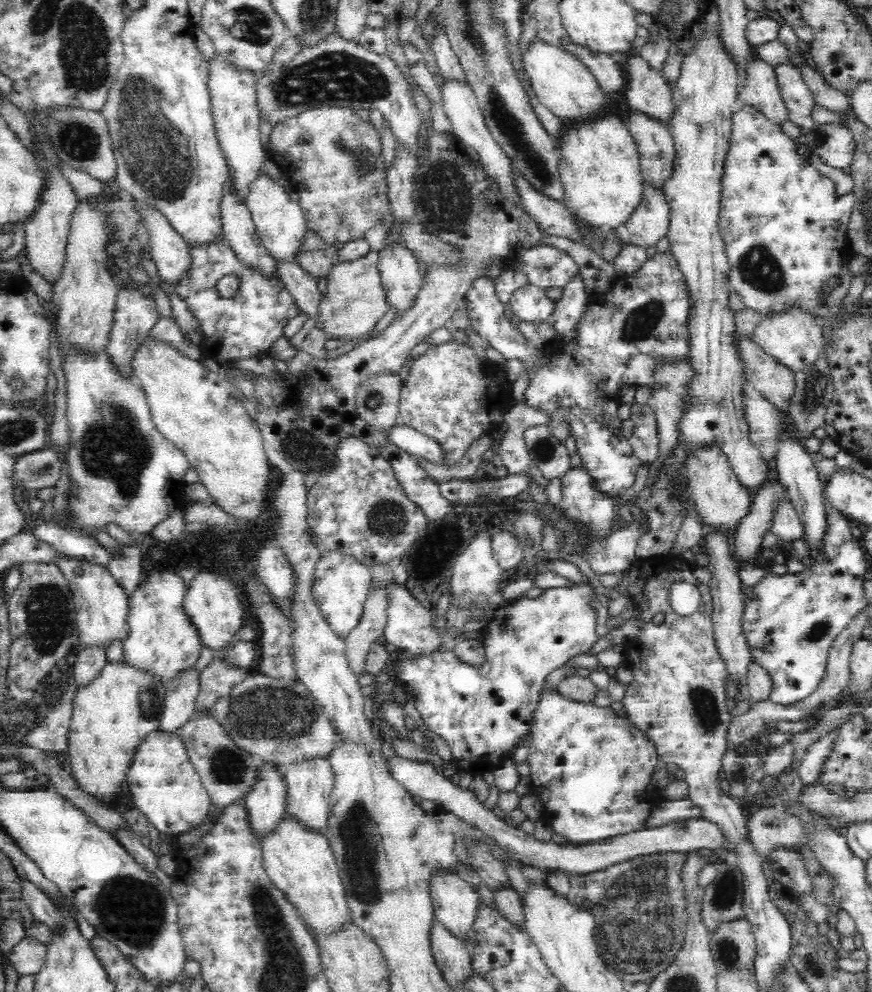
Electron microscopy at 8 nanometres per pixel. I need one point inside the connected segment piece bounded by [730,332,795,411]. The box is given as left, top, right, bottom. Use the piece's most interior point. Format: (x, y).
(760, 371)

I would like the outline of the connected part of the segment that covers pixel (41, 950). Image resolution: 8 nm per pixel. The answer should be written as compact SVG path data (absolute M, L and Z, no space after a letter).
M26 936L11 948L9 960L18 976L32 976L43 967L46 954L47 943Z

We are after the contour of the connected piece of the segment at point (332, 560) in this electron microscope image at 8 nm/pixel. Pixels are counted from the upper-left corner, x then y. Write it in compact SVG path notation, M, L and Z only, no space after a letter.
M322 549L313 588L314 598L317 599L322 616L340 638L345 639L361 621L365 602L372 588L371 580L371 571L367 566L354 561L350 556Z

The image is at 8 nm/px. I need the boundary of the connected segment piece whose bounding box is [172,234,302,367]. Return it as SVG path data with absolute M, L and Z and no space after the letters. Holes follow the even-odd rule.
M222 234L211 235L202 243L189 243L188 251L191 262L172 284L198 322L201 354L213 365L222 367L270 356L272 345L283 336L288 321L302 313L289 287L275 272L262 271L240 259ZM224 276L240 280L238 293L232 298L222 298L216 289L216 282Z

